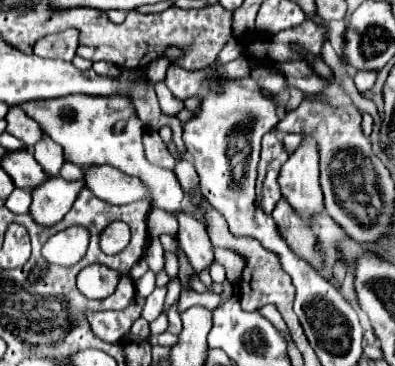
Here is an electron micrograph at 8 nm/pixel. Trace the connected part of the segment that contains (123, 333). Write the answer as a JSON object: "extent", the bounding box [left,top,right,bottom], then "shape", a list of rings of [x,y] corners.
{"extent":[90,295,144,343],"shape":[[[136,295],[136,303],[132,303],[132,307],[124,309],[124,311],[104,311],[104,313],[92,313],[90,323],[92,329],[96,331],[96,335],[100,335],[100,339],[114,343],[116,339],[126,339],[130,333],[130,325],[140,317],[144,299]]]}

